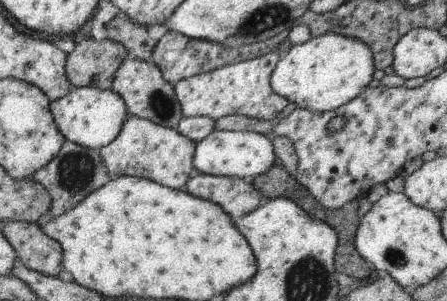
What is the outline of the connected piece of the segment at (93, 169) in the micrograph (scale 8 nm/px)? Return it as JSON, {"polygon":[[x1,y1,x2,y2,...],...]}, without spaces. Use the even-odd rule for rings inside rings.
{"polygon":[[67,140,63,141,59,152,43,168,36,170,31,178,45,187,51,197,51,210,46,212,46,216,49,217,61,216,61,212,67,212,69,208,79,204,89,192,109,182,99,151]]}

